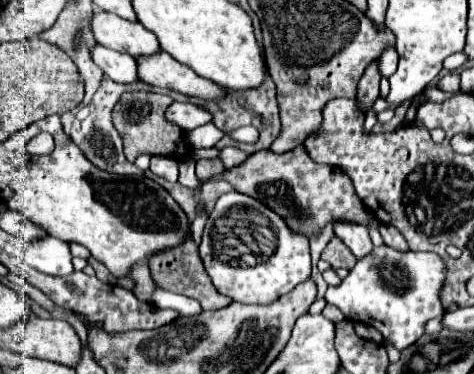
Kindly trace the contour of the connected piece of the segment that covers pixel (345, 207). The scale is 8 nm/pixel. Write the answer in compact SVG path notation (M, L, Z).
M302 145L282 155L276 155L270 149L262 149L254 153L246 163L228 169L228 173L222 173L220 177L222 178L214 180L226 179L236 191L264 201L264 205L272 207L284 217L284 221L288 221L290 229L308 237L318 233L326 223L334 219L360 221L360 225L368 225L372 217L372 213L364 207L352 189L348 175L342 173L342 169L314 163Z

